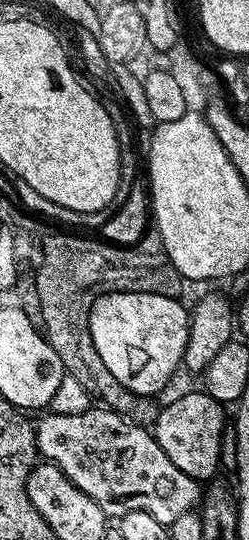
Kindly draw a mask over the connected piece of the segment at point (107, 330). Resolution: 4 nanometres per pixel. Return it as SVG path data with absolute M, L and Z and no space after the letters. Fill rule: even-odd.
M113 291L101 293L92 303L88 312L90 335L94 339L95 356L106 363L106 374L113 377L124 389L137 393L140 397L152 397L168 385L168 380L181 368L184 348L188 338L189 310L184 309L183 300L166 295L150 295L131 291Z

